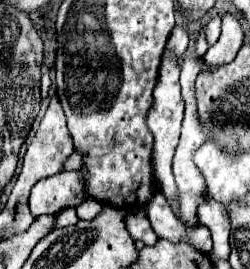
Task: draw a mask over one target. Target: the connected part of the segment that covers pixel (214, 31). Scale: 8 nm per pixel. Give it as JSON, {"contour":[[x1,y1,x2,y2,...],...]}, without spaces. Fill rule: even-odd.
{"contour":[[213,16,205,28,205,34,207,34,207,42,209,44,215,44,217,38,219,38,219,32,221,32,221,16]]}

